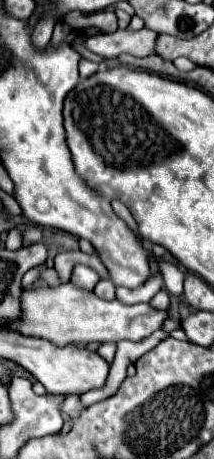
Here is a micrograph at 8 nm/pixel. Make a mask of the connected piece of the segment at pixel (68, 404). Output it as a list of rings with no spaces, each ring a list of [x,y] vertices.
[[[68,395],[62,401],[60,409],[62,412],[73,417],[74,419],[79,416],[80,412],[83,410],[83,406],[78,395]]]

